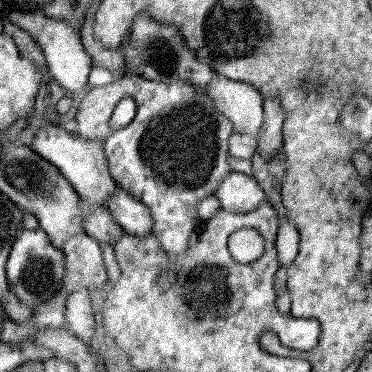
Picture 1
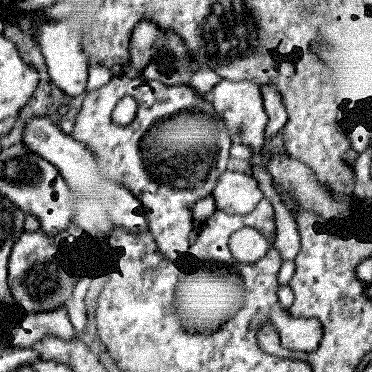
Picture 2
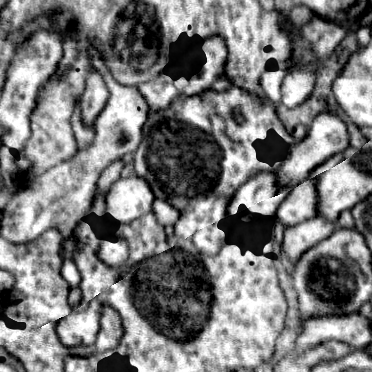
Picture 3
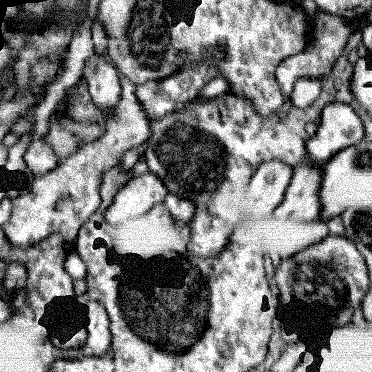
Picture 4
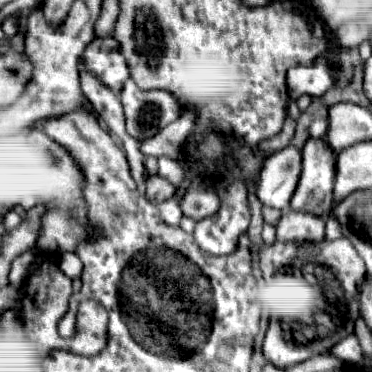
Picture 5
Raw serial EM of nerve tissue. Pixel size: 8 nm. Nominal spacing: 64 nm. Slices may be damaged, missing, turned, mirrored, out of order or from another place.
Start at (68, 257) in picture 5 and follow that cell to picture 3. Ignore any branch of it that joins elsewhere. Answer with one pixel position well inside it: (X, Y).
(72, 273)

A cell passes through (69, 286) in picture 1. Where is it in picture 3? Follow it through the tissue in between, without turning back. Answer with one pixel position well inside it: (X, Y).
(308, 234)

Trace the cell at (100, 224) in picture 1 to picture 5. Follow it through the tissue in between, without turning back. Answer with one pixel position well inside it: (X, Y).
(314, 193)

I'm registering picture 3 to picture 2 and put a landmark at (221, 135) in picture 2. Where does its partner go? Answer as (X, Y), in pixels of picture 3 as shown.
(142, 140)

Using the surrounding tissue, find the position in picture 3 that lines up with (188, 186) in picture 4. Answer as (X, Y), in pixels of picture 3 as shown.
(180, 191)

